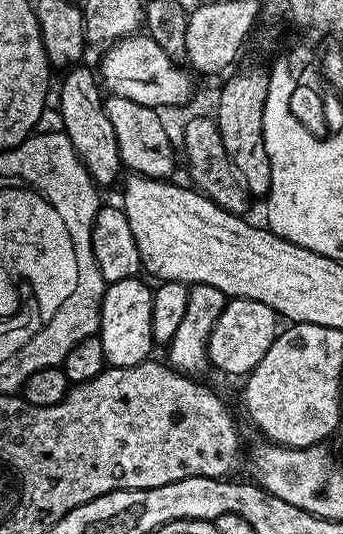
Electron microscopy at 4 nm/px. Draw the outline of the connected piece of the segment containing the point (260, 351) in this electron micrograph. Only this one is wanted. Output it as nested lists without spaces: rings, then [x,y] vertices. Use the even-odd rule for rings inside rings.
[[[248,298],[230,299],[221,316],[217,316],[217,324],[213,324],[213,332],[207,341],[210,365],[216,366],[223,374],[250,374],[253,368],[257,368],[257,364],[261,364],[261,356],[269,352],[280,329],[281,319],[273,308],[269,308],[269,304]]]

